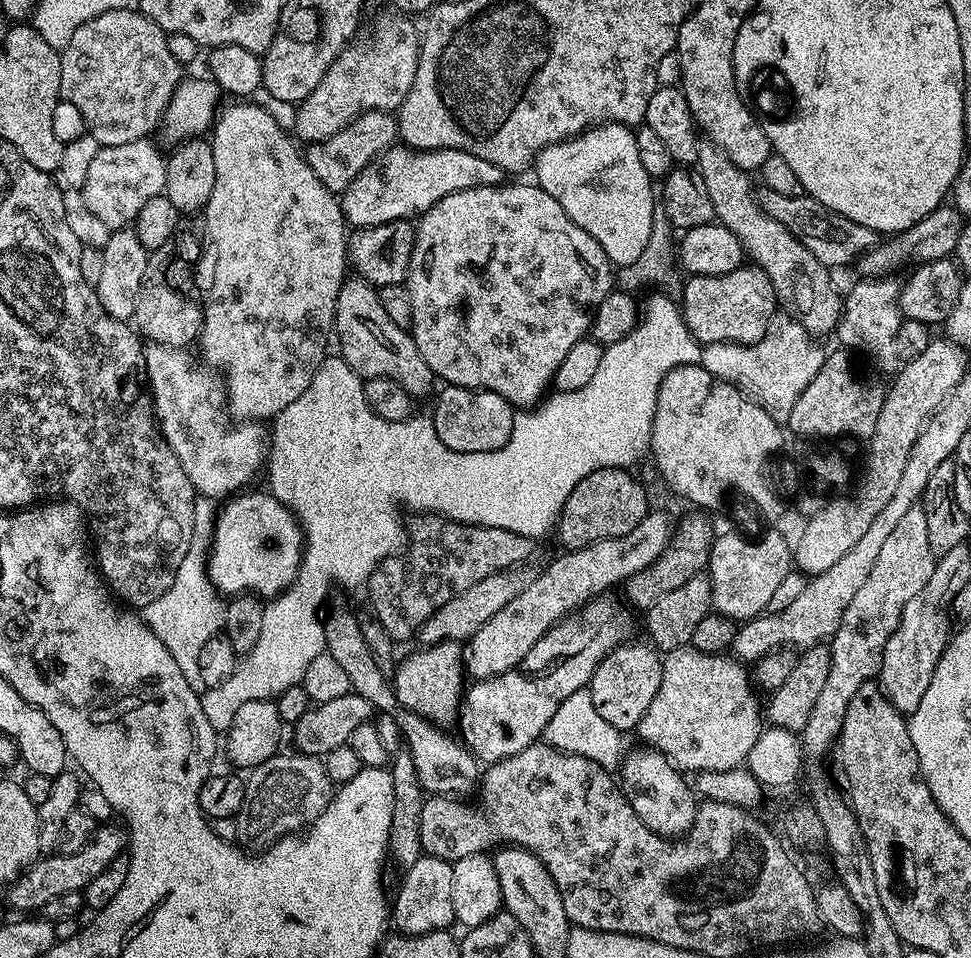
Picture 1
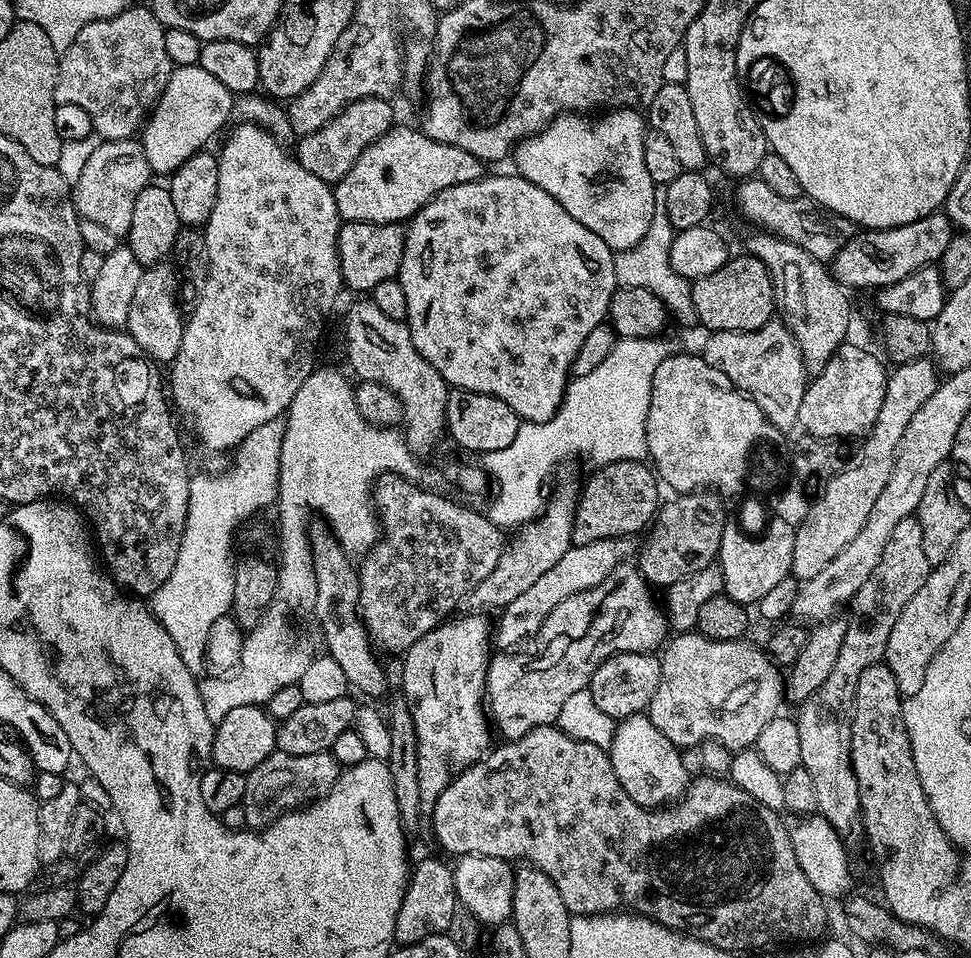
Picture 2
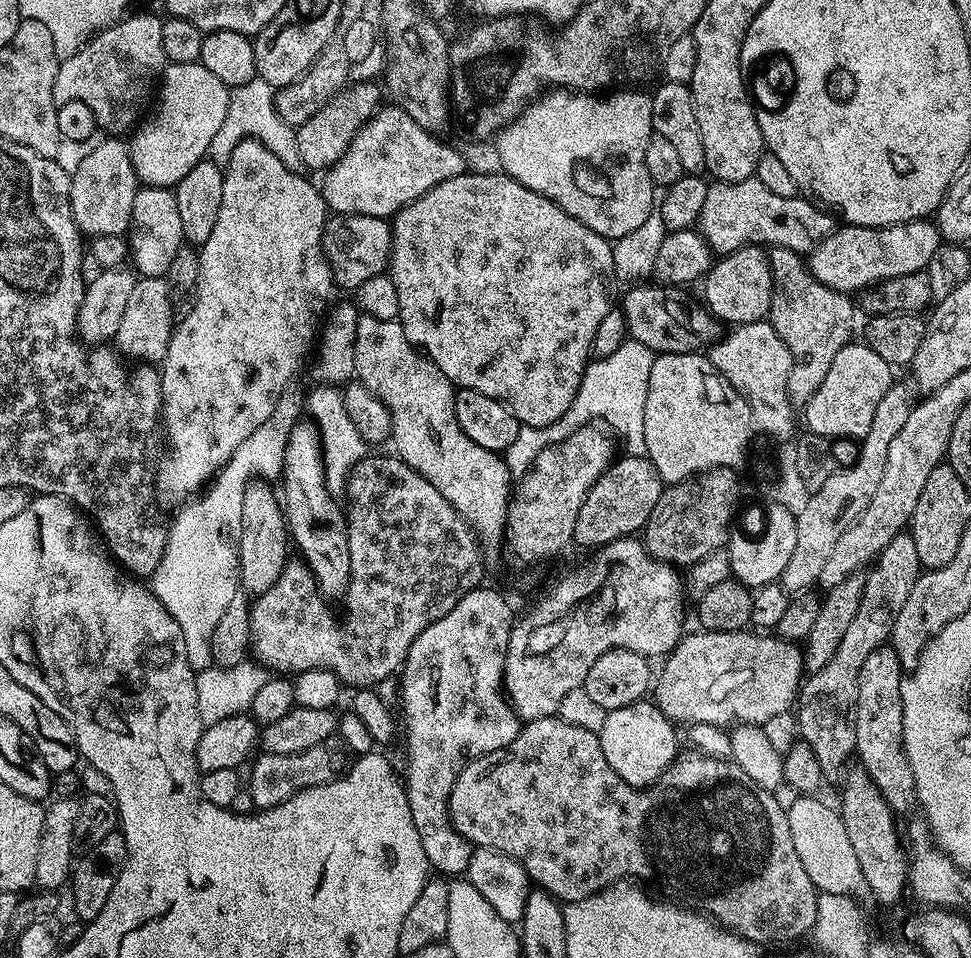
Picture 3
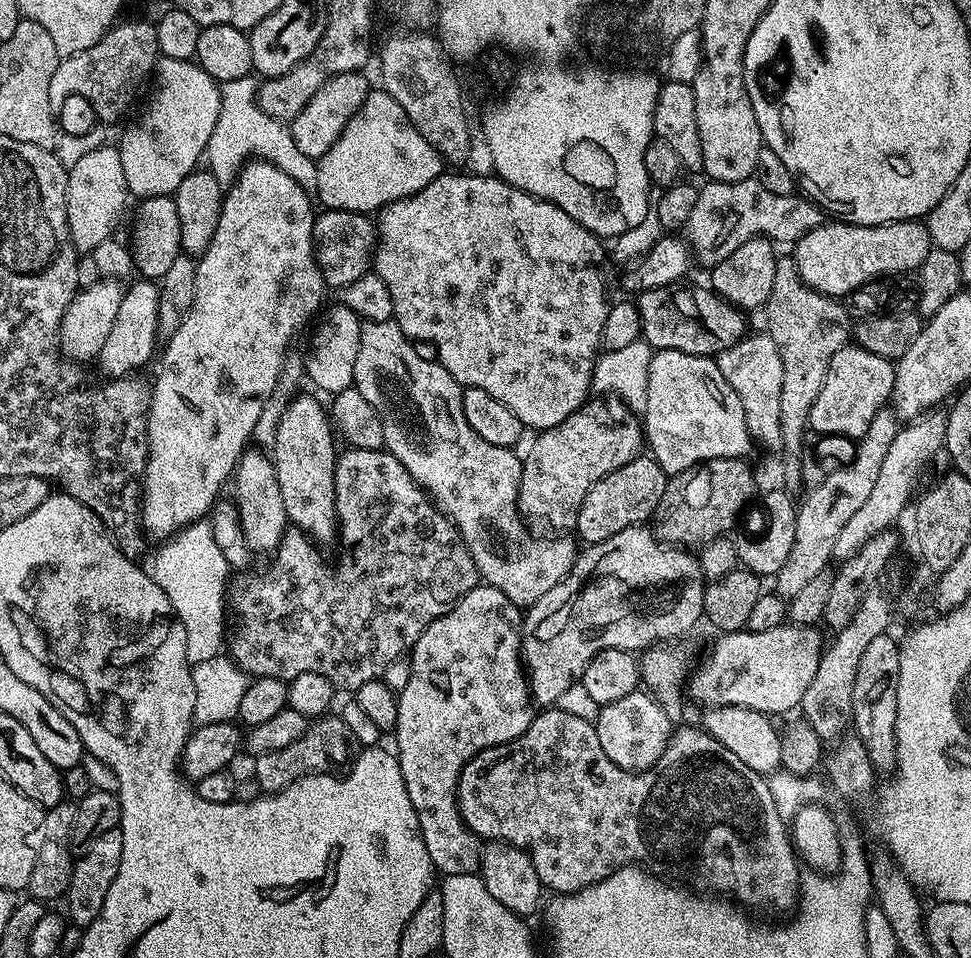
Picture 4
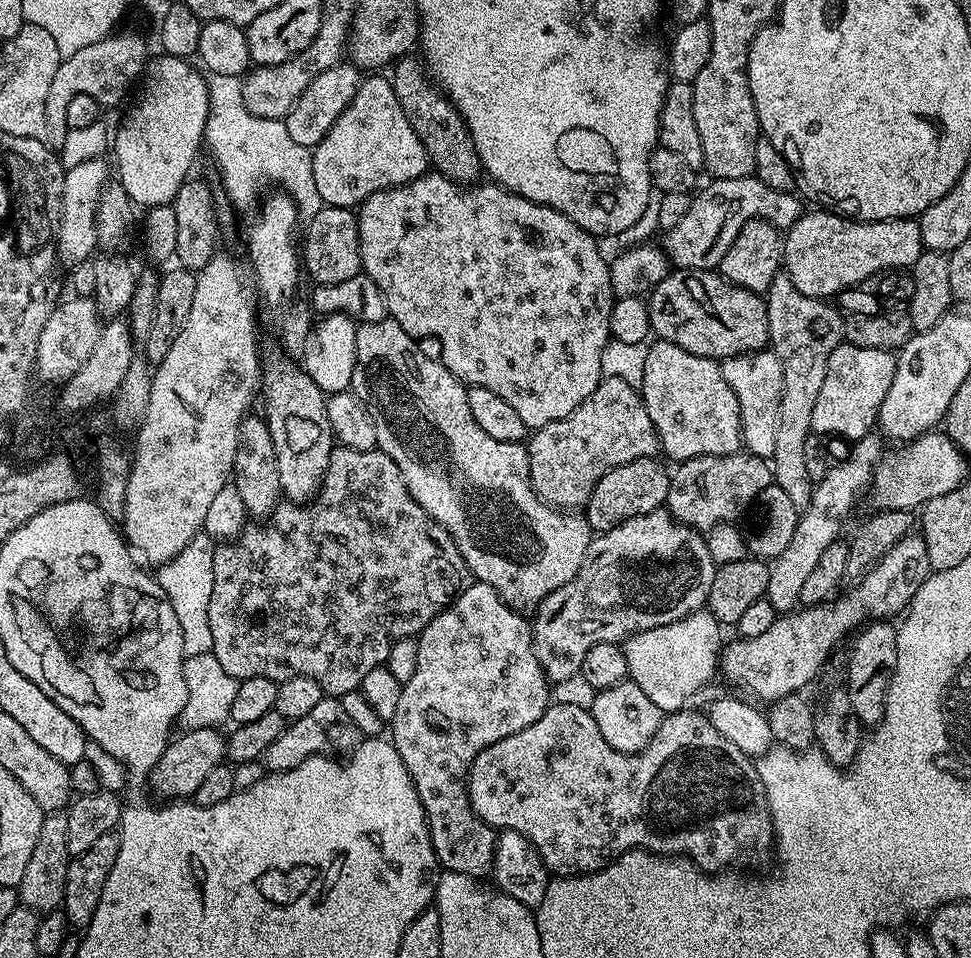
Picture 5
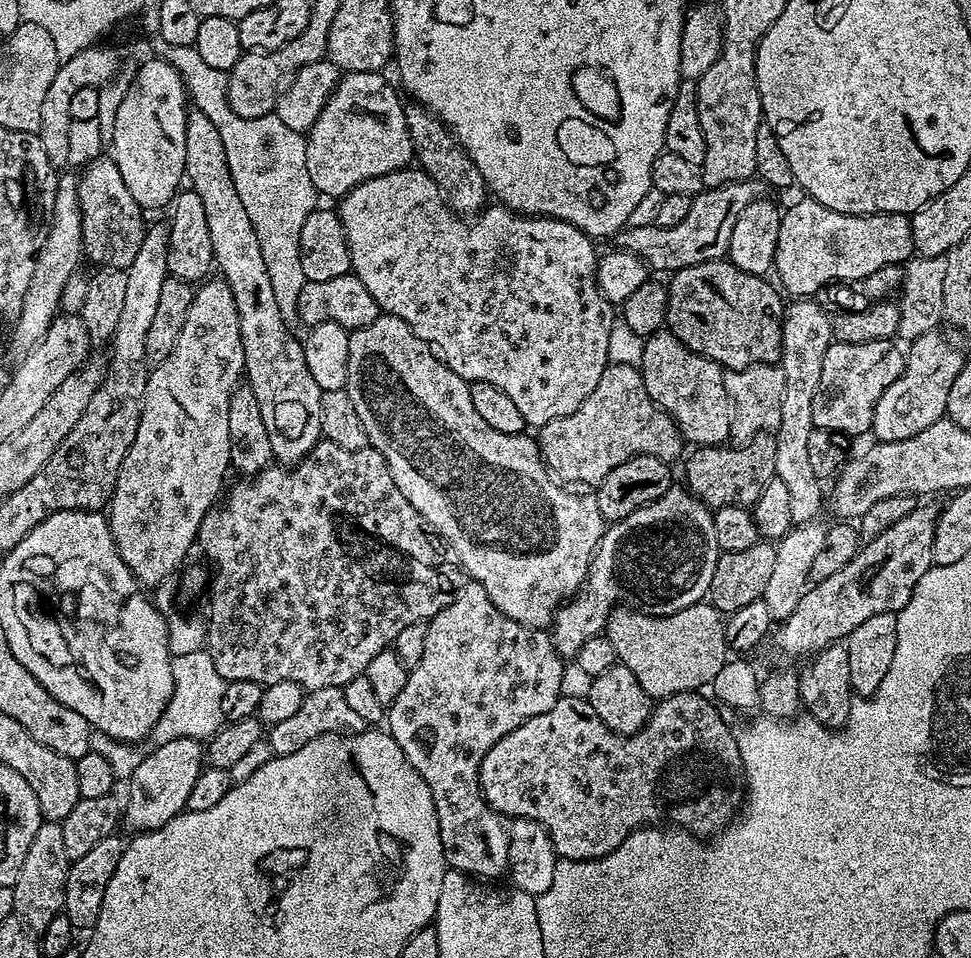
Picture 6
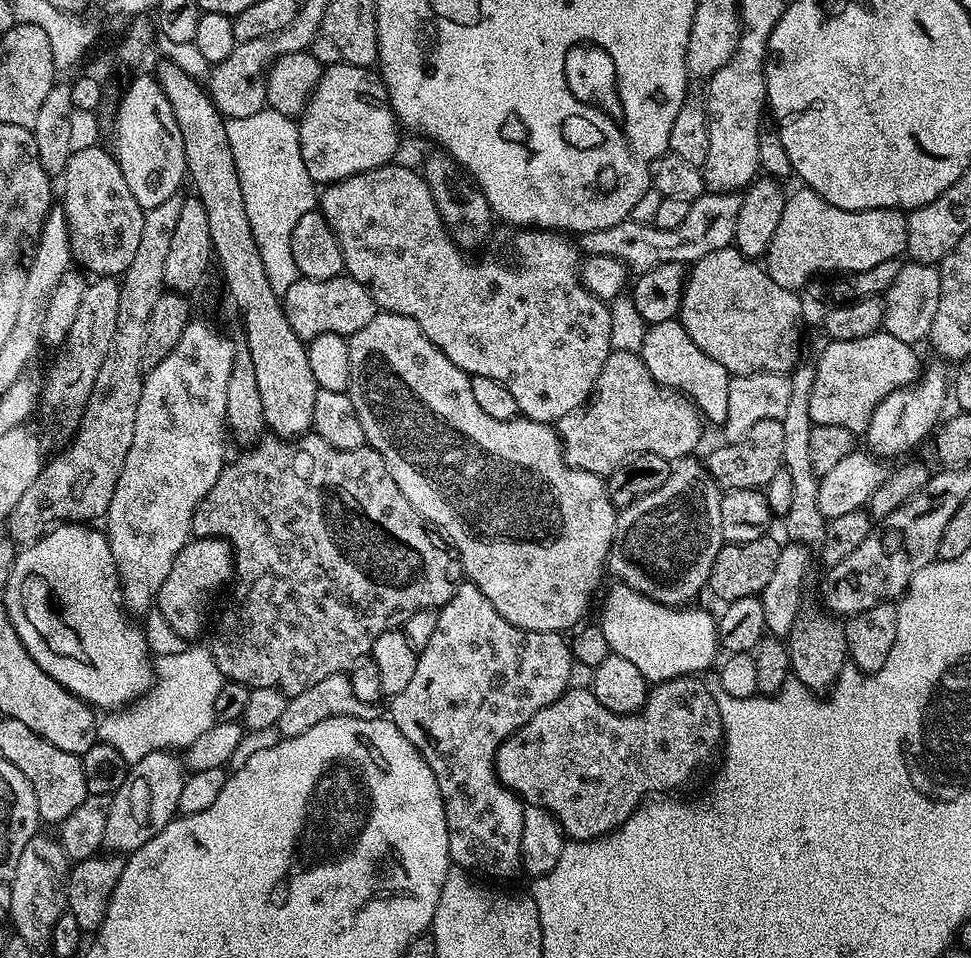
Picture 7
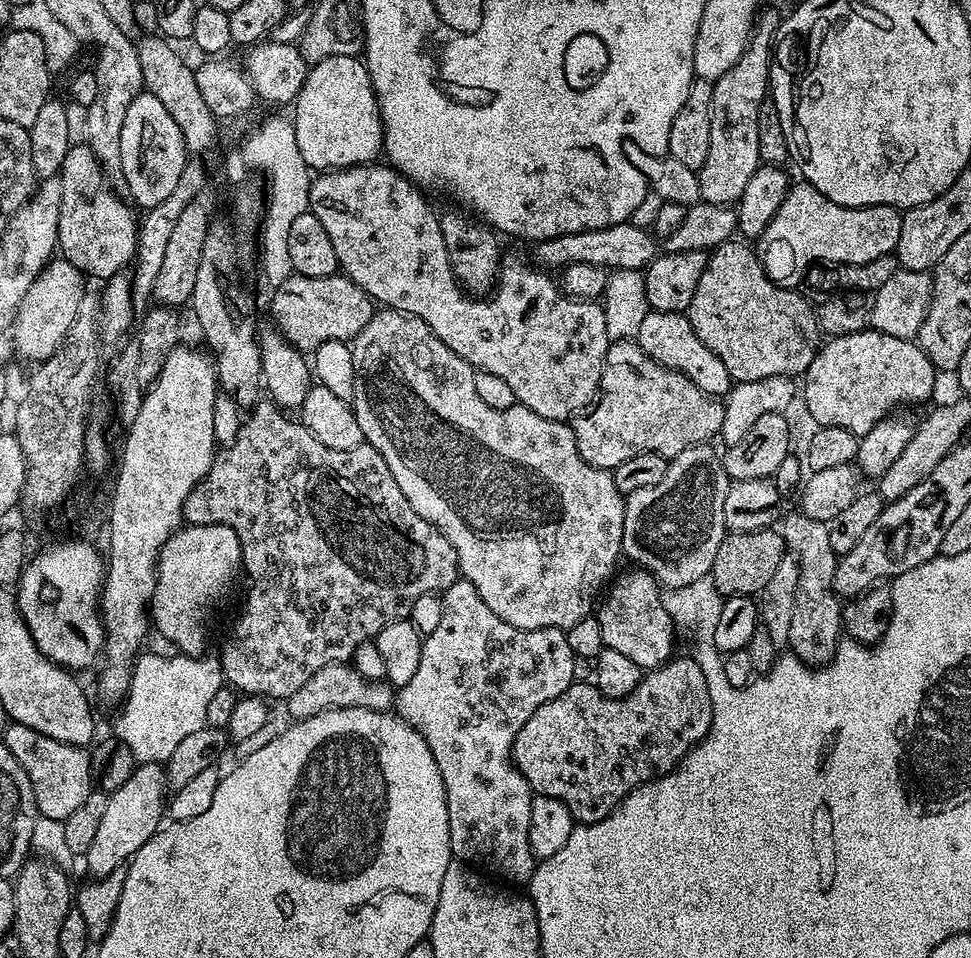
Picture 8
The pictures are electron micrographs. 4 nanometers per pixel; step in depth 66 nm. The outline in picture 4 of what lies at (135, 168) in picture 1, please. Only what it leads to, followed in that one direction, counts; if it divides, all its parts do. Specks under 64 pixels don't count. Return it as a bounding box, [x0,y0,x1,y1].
[66,146,130,254]

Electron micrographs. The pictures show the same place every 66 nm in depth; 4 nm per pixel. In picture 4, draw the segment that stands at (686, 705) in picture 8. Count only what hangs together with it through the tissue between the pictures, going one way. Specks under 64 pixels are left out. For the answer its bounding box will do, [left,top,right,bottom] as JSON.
[455,710,802,913]

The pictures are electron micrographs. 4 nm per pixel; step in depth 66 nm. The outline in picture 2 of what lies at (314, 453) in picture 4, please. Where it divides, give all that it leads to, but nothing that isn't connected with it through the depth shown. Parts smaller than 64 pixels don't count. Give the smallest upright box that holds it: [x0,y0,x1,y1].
[307,523,388,698]

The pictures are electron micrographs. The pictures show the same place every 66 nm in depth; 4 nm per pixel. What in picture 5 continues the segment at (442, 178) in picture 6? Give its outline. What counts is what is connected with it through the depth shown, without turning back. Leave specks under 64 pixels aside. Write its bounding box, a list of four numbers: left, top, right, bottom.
[390,58,482,185]

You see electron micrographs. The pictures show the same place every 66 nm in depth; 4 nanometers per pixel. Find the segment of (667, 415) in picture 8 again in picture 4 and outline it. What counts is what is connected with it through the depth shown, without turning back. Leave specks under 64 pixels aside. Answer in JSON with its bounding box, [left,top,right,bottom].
[521,398,645,530]

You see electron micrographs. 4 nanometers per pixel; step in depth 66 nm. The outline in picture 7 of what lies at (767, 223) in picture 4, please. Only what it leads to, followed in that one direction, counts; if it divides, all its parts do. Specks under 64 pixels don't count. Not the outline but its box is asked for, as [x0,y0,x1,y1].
[578,191,739,274]

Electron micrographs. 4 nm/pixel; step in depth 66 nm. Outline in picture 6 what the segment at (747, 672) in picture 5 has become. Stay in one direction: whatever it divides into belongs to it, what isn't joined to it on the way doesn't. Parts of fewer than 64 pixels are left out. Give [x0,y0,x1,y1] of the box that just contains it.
[774,505,937,658]

